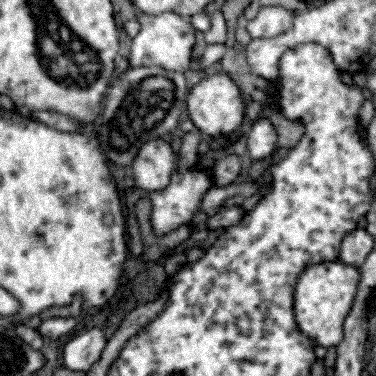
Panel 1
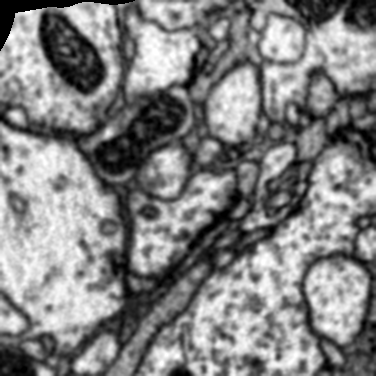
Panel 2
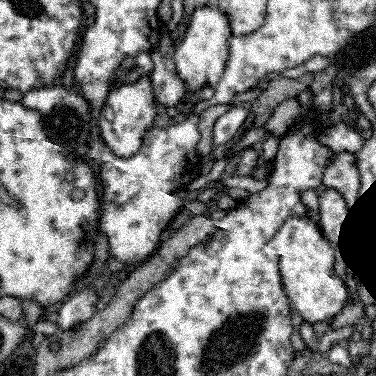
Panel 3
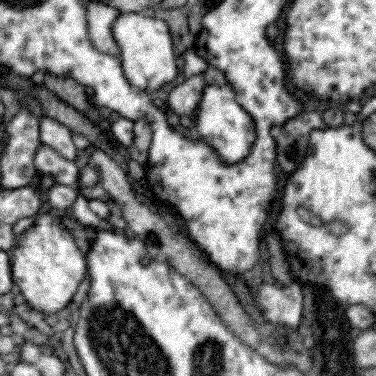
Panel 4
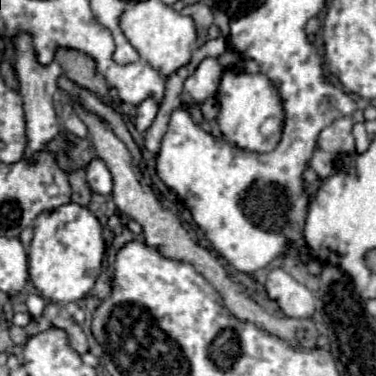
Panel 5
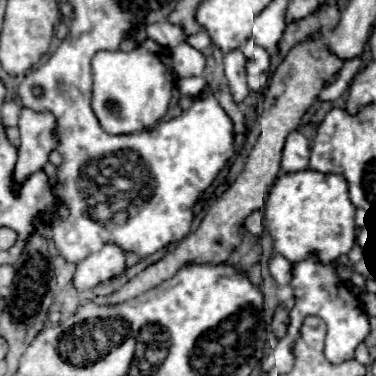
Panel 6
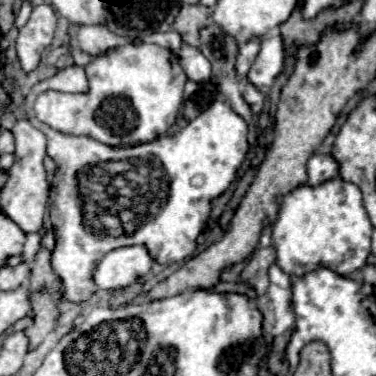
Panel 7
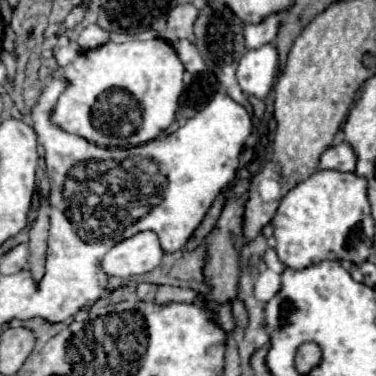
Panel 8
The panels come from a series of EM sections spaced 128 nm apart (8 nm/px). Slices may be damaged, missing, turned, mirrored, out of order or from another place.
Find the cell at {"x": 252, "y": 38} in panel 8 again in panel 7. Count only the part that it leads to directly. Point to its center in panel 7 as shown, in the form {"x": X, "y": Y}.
{"x": 248, "y": 53}

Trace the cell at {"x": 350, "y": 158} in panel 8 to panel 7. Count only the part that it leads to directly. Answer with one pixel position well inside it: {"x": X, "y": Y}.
{"x": 320, "y": 169}

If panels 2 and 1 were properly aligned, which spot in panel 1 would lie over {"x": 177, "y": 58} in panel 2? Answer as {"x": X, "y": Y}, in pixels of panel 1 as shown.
{"x": 167, "y": 42}

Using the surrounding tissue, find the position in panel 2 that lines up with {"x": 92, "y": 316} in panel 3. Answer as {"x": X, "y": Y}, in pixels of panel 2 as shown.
{"x": 118, "y": 344}

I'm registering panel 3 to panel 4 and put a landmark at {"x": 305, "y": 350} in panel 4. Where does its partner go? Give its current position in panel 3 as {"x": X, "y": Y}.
{"x": 53, "y": 333}

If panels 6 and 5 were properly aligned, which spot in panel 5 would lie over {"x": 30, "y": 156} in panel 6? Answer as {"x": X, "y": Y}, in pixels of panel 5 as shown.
{"x": 353, "y": 173}

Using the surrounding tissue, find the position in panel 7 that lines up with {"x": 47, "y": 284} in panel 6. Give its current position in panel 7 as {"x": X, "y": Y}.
{"x": 59, "y": 299}

